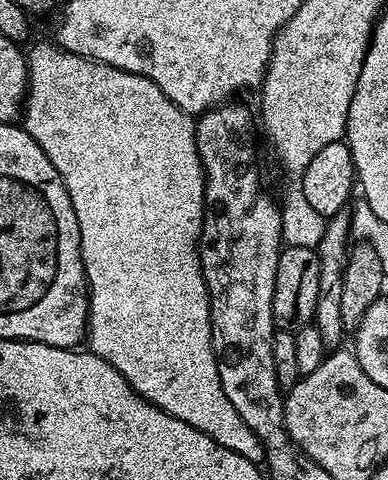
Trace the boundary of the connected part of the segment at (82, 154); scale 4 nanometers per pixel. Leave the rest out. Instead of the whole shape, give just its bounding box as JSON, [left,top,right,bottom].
[22,40,265,463]

